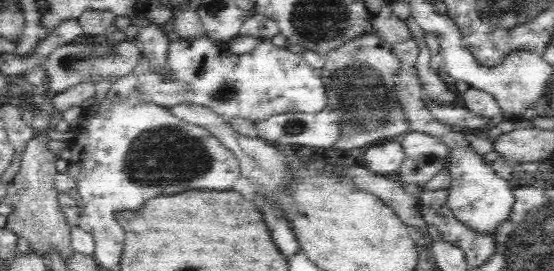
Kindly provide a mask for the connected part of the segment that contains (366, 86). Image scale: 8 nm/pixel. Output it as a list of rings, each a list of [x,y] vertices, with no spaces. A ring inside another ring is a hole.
[[[377,35],[363,37],[361,41],[353,41],[349,45],[343,45],[341,49],[331,51],[325,55],[325,67],[321,69],[323,89],[325,89],[325,109],[337,115],[337,127],[341,137],[335,141],[335,149],[371,149],[381,147],[385,143],[393,143],[403,137],[403,133],[409,133],[409,117],[401,103],[401,93],[397,91],[397,79],[405,71],[401,59],[393,51],[393,45],[389,41],[383,41]]]

